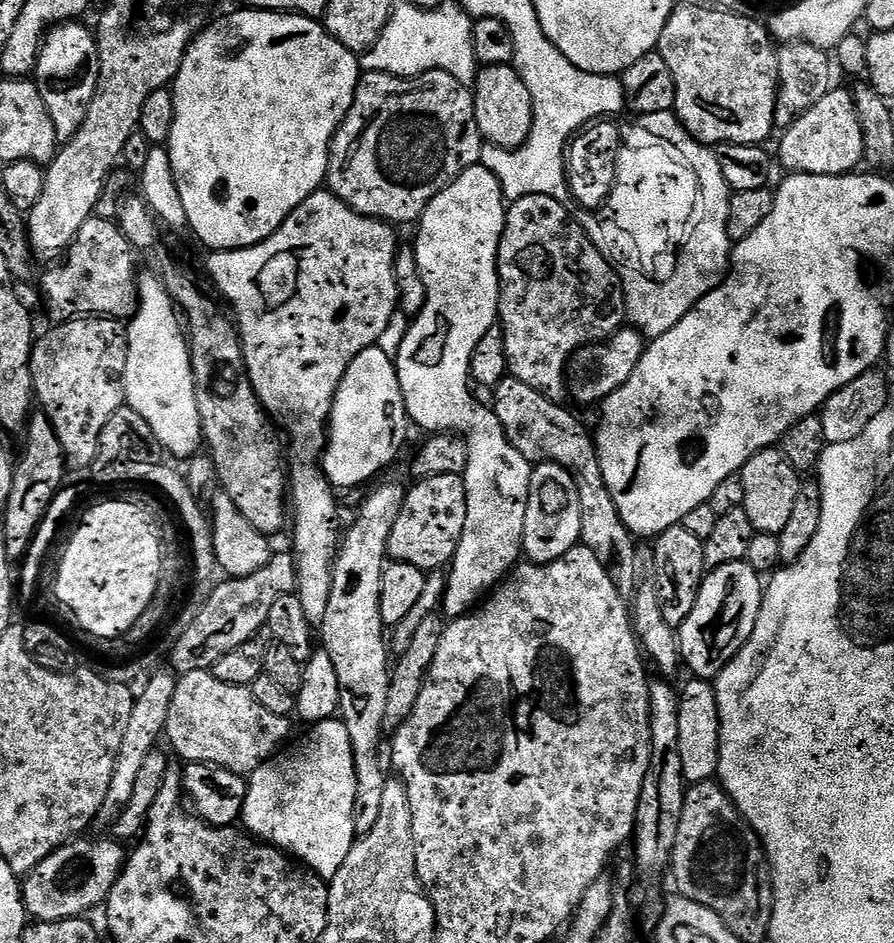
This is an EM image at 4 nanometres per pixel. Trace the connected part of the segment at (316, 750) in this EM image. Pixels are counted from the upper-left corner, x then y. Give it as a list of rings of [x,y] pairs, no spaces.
[[[333,718],[330,720],[322,720],[319,724],[311,725],[312,733],[308,736],[308,741],[297,750],[293,756],[288,756],[279,764],[279,759],[273,758],[265,762],[258,770],[254,770],[248,777],[248,793],[246,794],[246,802],[244,803],[244,815],[242,824],[245,829],[253,837],[259,838],[261,841],[267,842],[281,850],[290,850],[293,857],[298,858],[299,863],[307,866],[316,875],[320,876],[326,882],[331,881],[334,874],[338,874],[338,870],[342,866],[342,862],[346,862],[346,854],[350,854],[353,844],[356,843],[358,837],[356,835],[356,827],[354,826],[354,802],[356,801],[356,767],[354,766],[354,750],[350,746],[350,730],[346,730],[343,719]]]

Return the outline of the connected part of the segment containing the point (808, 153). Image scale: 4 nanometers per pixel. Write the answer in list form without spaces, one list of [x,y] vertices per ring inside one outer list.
[[[838,86],[833,87],[830,92],[825,94],[824,98],[819,99],[814,106],[810,107],[810,110],[807,110],[793,125],[790,127],[783,129],[782,135],[784,136],[780,140],[780,156],[778,152],[778,160],[785,164],[788,167],[787,171],[789,173],[795,174],[797,172],[809,172],[810,174],[814,174],[815,176],[847,176],[849,174],[855,173],[857,171],[856,168],[859,164],[863,165],[865,163],[864,159],[864,131],[862,130],[862,122],[858,116],[858,110],[856,109],[856,103],[854,102],[854,98],[852,97],[851,91],[846,87],[838,88]]]

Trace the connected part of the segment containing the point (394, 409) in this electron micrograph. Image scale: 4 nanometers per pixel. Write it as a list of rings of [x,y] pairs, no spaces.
[[[377,346],[362,350],[362,354],[358,354],[358,358],[354,358],[354,362],[350,362],[350,366],[338,386],[332,403],[332,415],[328,421],[328,443],[324,449],[322,467],[328,475],[328,481],[332,483],[333,489],[356,490],[364,486],[360,484],[366,483],[365,485],[367,485],[369,482],[375,481],[381,475],[379,472],[387,464],[394,463],[396,455],[403,450],[408,428],[410,429],[410,421],[398,382],[395,359],[387,357]]]

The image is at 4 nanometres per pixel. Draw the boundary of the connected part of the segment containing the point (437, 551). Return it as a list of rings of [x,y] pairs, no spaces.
[[[435,476],[429,480],[420,480],[409,487],[404,494],[402,514],[398,514],[398,522],[394,522],[394,530],[390,530],[388,555],[397,564],[409,564],[425,570],[444,568],[451,565],[454,554],[458,550],[458,542],[462,538],[462,526],[466,526],[466,486],[459,476]]]

